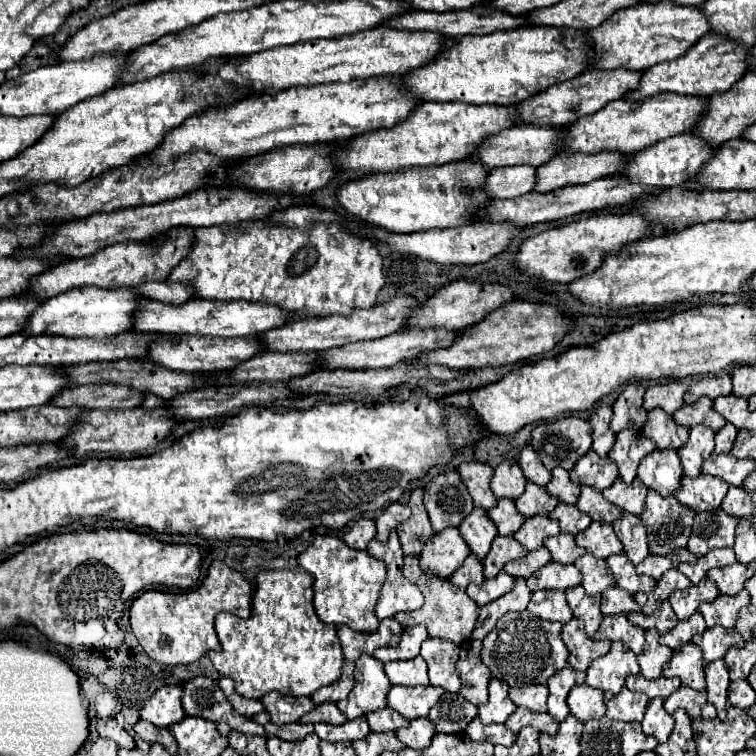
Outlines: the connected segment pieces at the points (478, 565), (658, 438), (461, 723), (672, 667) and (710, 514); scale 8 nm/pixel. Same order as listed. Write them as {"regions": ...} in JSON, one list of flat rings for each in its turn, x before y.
{"regions":[[[470,554,464,564,448,578,456,588,466,588,468,584,482,584,484,582,484,574,482,574,482,562,474,558,474,554]],[[652,410,648,412,648,420,644,424,644,434,654,440,658,450,668,450,672,448,672,436,678,430,676,422,672,420,672,416,664,414,664,410]],[[444,692,436,702,436,706,430,710,428,718,436,726,436,732,456,734,456,732,464,732,476,714,478,708,466,702,460,694]],[[684,644,682,648,678,648,670,662,664,666,664,676,666,678,674,678,678,676,682,680,682,684,704,692,706,690,706,680,704,680,704,660,702,654,698,650,698,646]],[[708,510,704,514,696,514,696,522,692,526,692,538,688,540,688,550,698,558,716,548,732,546,736,518,724,514,724,510]]]}

